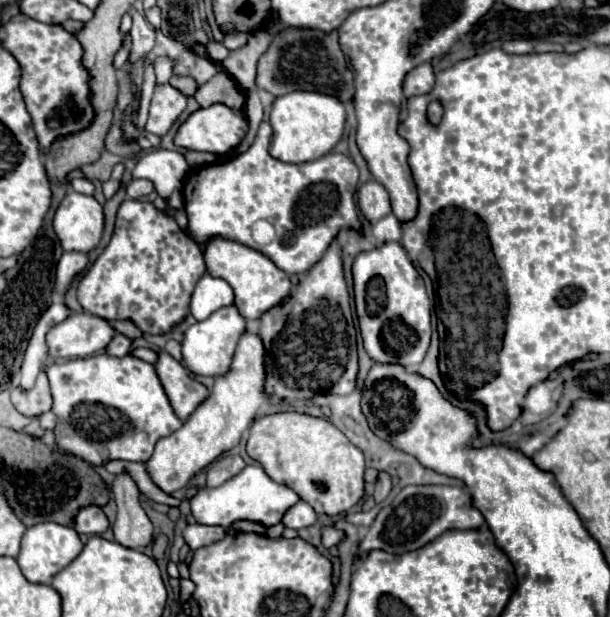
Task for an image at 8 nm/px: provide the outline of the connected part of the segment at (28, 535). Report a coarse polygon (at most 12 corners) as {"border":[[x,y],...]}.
{"border":[[40,522],[24,532],[26,580],[48,584],[80,554],[74,528]]}

